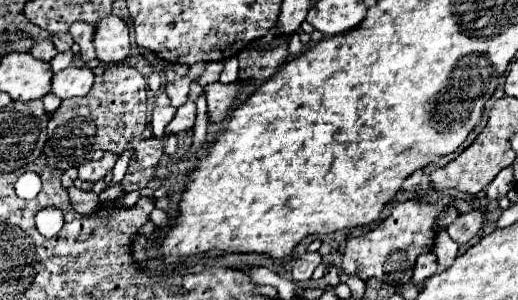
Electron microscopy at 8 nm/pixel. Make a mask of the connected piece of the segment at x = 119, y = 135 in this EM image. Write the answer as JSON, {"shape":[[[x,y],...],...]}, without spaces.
{"shape":[[[126,63],[108,65],[102,75],[96,75],[94,85],[84,99],[64,99],[58,111],[50,117],[48,139],[44,145],[46,161],[50,167],[68,169],[72,165],[76,167],[88,161],[88,155],[92,155],[96,149],[114,151],[120,155],[124,149],[134,147],[128,171],[138,173],[142,169],[152,169],[158,165],[164,143],[170,135],[165,134],[163,140],[154,136],[143,139],[144,123],[146,123],[146,79]]]}

